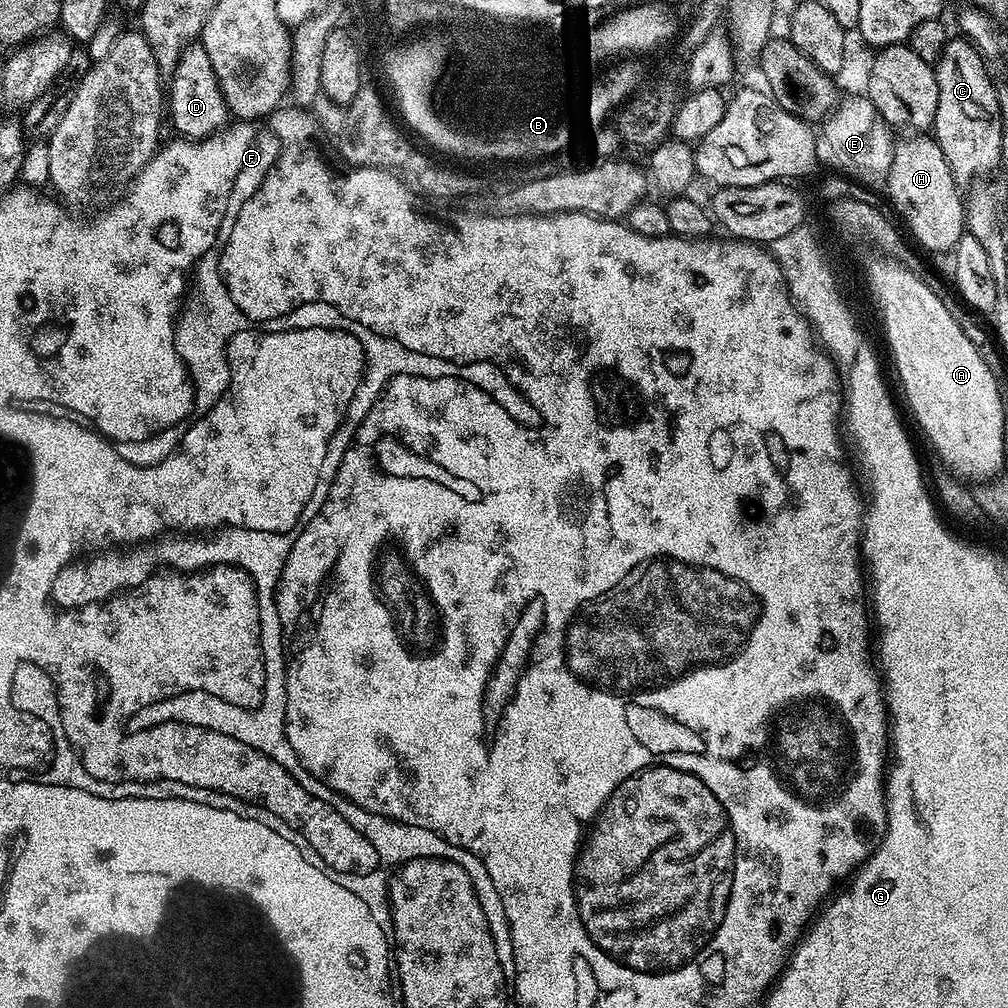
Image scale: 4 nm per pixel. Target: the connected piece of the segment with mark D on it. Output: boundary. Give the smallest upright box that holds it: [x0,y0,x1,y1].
[166,42,230,142]

